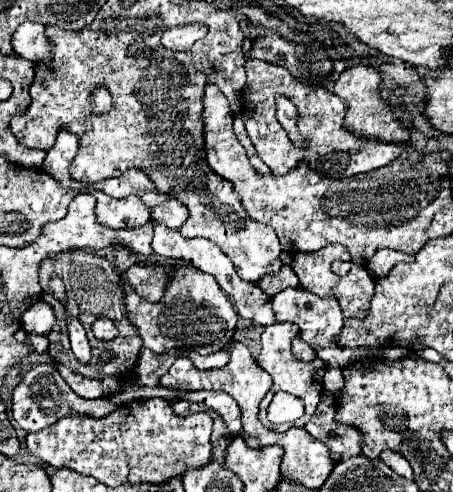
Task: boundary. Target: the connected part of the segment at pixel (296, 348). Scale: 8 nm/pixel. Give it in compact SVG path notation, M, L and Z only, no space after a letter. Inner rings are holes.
M296 337L292 341L292 353L298 361L316 361L318 359L316 349L310 343L306 343L302 337Z

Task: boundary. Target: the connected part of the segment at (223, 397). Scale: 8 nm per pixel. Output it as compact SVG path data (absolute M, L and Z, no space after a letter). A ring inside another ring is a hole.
M178 391L178 397L186 399L186 401L200 403L200 405L206 405L208 409L216 411L224 419L224 423L226 423L226 427L230 429L232 435L242 431L240 409L236 405L236 401L232 397L228 397L226 393L220 393L220 391L190 391L190 393L180 393Z

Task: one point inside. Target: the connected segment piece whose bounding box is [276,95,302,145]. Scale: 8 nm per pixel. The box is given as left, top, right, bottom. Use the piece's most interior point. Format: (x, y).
(286, 113)

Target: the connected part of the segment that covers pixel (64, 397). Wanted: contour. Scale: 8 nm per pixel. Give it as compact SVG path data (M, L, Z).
M54 361L32 367L12 391L12 413L14 413L14 419L24 427L24 431L38 431L42 427L48 427L54 423L54 419L60 419L60 415L66 415L68 411L80 411L92 417L104 417L108 415L108 411L114 411L114 409L116 405L112 405L104 397L84 399L76 395L68 387L68 383L60 377Z

